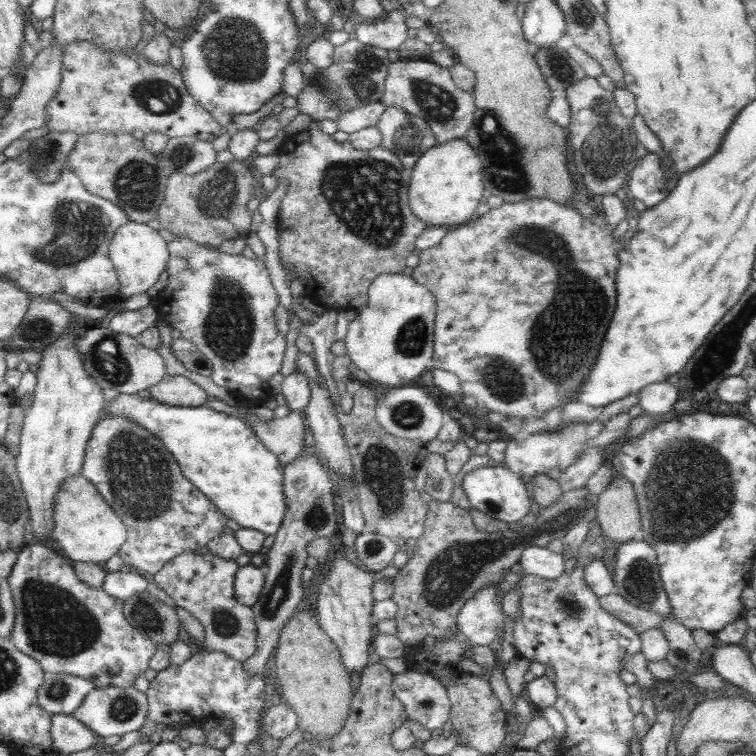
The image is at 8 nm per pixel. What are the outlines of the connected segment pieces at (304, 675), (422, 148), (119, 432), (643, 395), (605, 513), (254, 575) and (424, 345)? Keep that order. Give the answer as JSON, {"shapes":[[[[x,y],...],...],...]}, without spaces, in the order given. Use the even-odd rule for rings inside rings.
{"shapes":[[[[309,610],[297,611],[281,630],[271,667],[275,669],[275,691],[279,693],[283,702],[289,703],[298,714],[298,726],[307,734],[303,736],[305,742],[325,742],[335,738],[344,729],[348,716],[352,710],[353,686],[351,676],[342,661],[341,651],[333,639],[324,631],[318,618]]],[[[387,106],[377,128],[384,134],[384,144],[409,169],[414,169],[425,151],[439,144],[429,123],[420,116],[407,114],[398,106]]],[[[105,416],[97,423],[88,442],[82,473],[100,490],[109,506],[128,526],[128,540],[118,556],[124,565],[129,564],[150,578],[173,558],[184,553],[197,553],[203,546],[208,547],[209,542],[223,534],[230,519],[185,476],[175,456],[159,437],[123,416]]],[[[654,382],[643,386],[637,394],[642,414],[665,414],[673,410],[673,404],[679,400],[679,391],[676,385]]],[[[615,475],[595,502],[595,519],[609,542],[641,541],[638,504],[631,483]]],[[[252,563],[243,565],[236,574],[236,597],[243,603],[253,606],[264,592],[266,573],[264,568]]],[[[403,273],[400,274],[381,274],[375,281],[372,282],[372,286],[369,290],[369,302],[366,308],[360,309],[358,318],[355,319],[351,328],[349,328],[349,334],[343,341],[348,355],[351,357],[354,368],[363,370],[381,389],[394,389],[395,387],[406,387],[407,384],[411,384],[413,380],[421,378],[421,374],[425,370],[434,369],[434,346],[436,345],[436,314],[438,312],[438,305],[436,296],[428,290],[427,287],[422,286],[420,282],[413,279],[412,276],[405,276]]]]}

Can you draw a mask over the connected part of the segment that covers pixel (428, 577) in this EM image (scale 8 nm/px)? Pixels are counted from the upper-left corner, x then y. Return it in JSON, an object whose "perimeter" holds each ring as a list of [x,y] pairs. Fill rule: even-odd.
{"perimeter":[[[581,487],[561,493],[561,496],[549,506],[534,507],[536,519],[530,526],[523,526],[520,531],[511,529],[503,532],[481,532],[477,530],[470,519],[468,509],[460,508],[450,501],[443,502],[432,499],[429,505],[429,512],[426,516],[425,530],[415,544],[412,558],[407,565],[392,573],[394,581],[394,593],[392,599],[399,607],[396,623],[398,626],[396,635],[407,646],[423,645],[427,634],[439,639],[450,639],[457,631],[455,618],[460,606],[472,597],[476,590],[485,588],[487,585],[497,585],[501,580],[503,570],[507,570],[518,562],[520,554],[527,548],[545,549],[547,542],[551,539],[552,533],[575,526],[582,520],[587,503],[586,490]]]}

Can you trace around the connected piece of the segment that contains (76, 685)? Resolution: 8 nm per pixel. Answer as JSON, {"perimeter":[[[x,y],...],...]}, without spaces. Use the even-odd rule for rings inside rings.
{"perimeter":[[[46,673],[45,682],[38,692],[40,705],[52,714],[73,714],[84,703],[88,694],[96,688],[92,680],[73,676],[72,674]]]}

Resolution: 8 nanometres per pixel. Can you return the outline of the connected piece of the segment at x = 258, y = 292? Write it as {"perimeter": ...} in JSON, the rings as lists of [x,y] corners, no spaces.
{"perimeter":[[[177,236],[168,242],[168,285],[155,298],[161,318],[173,329],[180,331],[185,340],[193,342],[214,364],[210,376],[219,386],[229,389],[235,396],[263,398],[271,390],[269,380],[281,372],[287,338],[281,335],[276,324],[279,307],[277,290],[271,284],[270,273],[264,259],[247,258],[243,254],[227,254],[219,247],[202,245],[190,237]]]}

